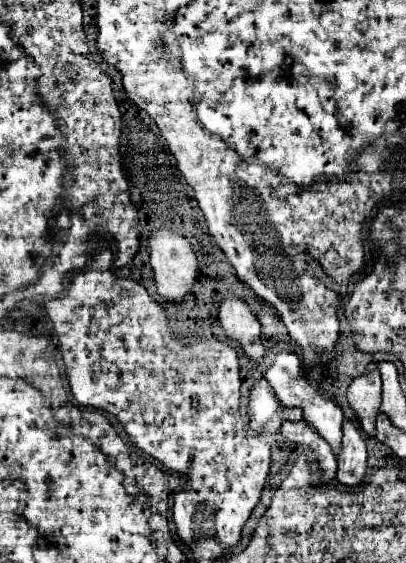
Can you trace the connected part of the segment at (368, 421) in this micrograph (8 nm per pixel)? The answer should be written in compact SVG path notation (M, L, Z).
M379 370L357 376L347 388L347 400L355 410L361 428L367 434L375 434L375 418L381 406L381 376Z

